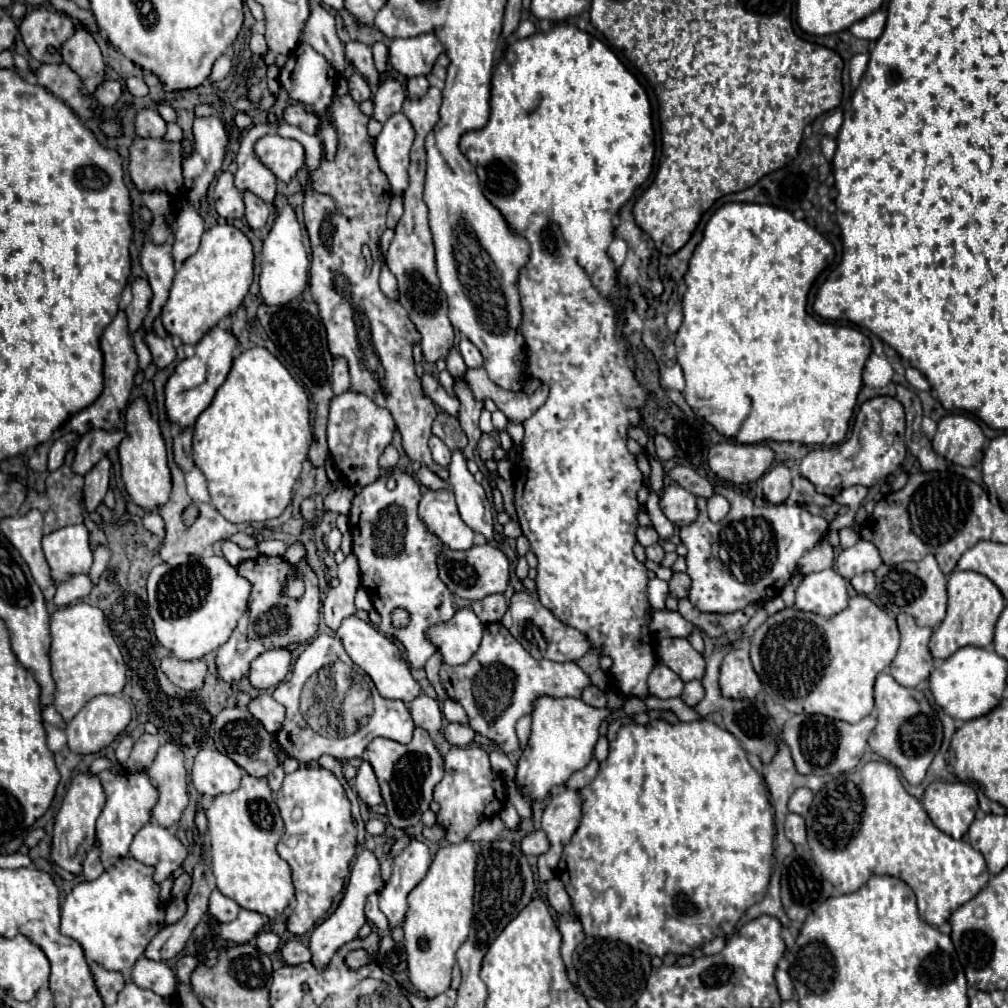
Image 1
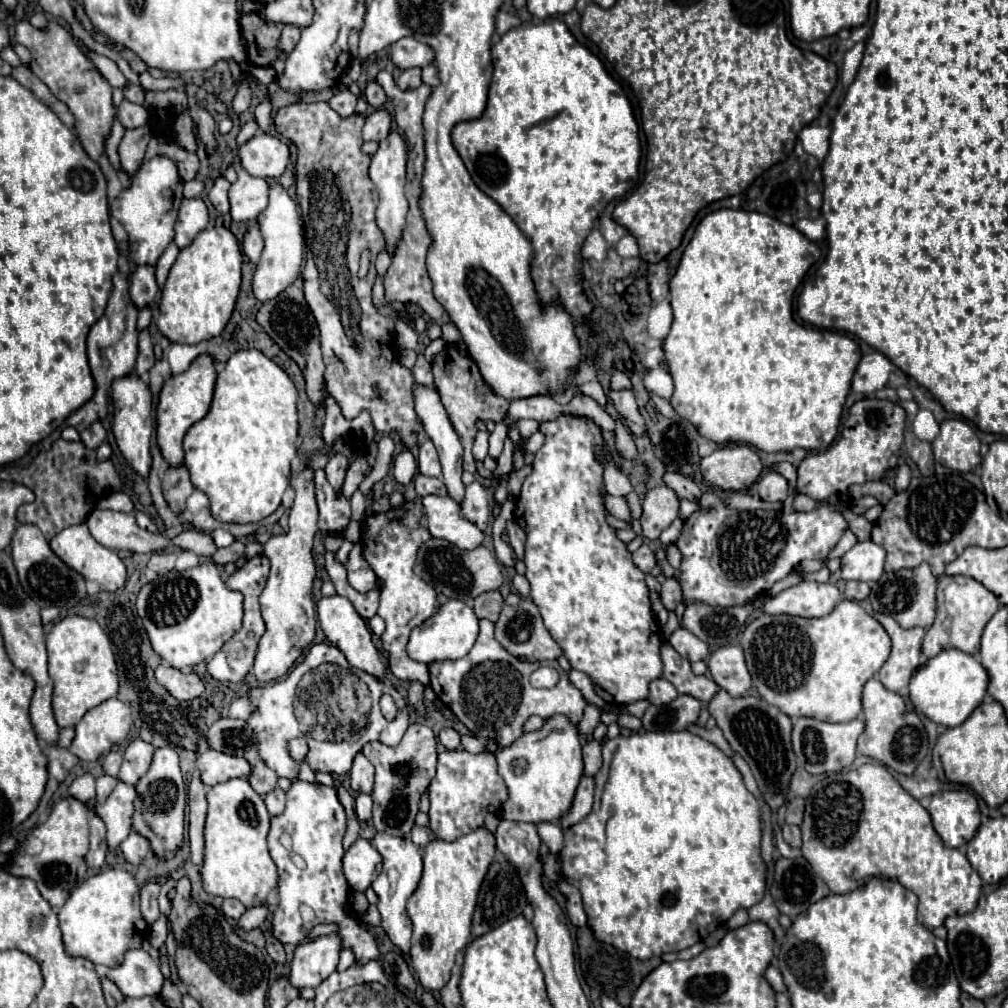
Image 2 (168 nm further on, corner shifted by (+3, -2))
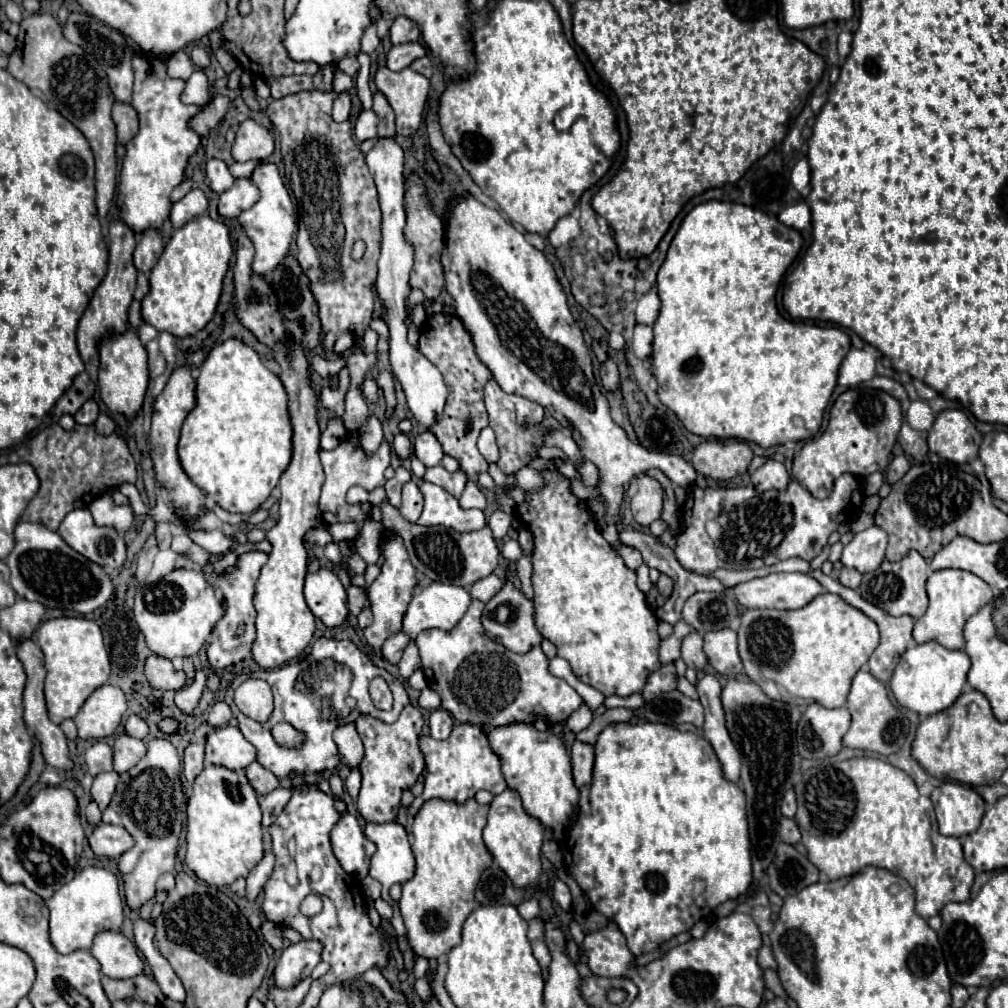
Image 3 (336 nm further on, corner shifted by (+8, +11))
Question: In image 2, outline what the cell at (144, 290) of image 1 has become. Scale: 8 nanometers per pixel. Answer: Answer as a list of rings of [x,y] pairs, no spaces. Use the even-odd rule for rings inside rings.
[[[139,266],[129,280],[129,296],[137,310],[143,310],[149,302],[157,296],[157,282],[155,282],[155,268],[153,266]]]

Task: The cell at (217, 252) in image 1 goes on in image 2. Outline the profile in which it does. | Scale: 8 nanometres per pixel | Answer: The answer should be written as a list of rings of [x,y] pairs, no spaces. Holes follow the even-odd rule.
[[[209,228],[197,234],[191,246],[181,250],[175,264],[169,270],[157,328],[171,342],[199,344],[223,332],[229,322],[241,286],[241,266],[243,256],[235,234],[227,228]]]

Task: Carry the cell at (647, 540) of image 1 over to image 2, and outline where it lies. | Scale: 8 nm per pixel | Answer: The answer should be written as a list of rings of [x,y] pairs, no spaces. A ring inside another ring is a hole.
[[[657,486],[645,494],[643,500],[643,536],[649,540],[659,538],[659,534],[679,518],[679,498],[669,486]]]

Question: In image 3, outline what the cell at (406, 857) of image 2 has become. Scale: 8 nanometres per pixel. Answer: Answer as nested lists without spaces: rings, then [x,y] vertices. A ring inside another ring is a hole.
[[[396,821],[392,823],[384,823],[384,825],[376,825],[376,823],[368,823],[366,829],[364,829],[364,835],[376,845],[376,853],[372,855],[372,863],[370,863],[370,877],[374,877],[380,885],[382,885],[382,899],[392,905],[394,909],[394,915],[390,919],[394,931],[398,937],[404,937],[406,935],[406,929],[404,929],[404,923],[402,923],[402,917],[400,917],[400,909],[398,909],[398,903],[392,901],[390,897],[390,887],[394,883],[406,883],[412,875],[414,875],[414,855],[412,855],[412,849],[410,849],[410,843],[408,843],[408,835],[404,831],[404,827]]]

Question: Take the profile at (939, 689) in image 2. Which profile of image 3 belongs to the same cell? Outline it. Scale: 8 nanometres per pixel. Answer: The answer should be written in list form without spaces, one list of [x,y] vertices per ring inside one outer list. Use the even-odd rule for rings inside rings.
[[[936,641],[914,645],[902,653],[894,669],[894,675],[890,679],[890,689],[902,707],[922,717],[932,715],[938,713],[940,709],[948,709],[948,705],[952,705],[956,697],[960,697],[968,669],[970,669],[970,659],[964,651],[944,649]]]

